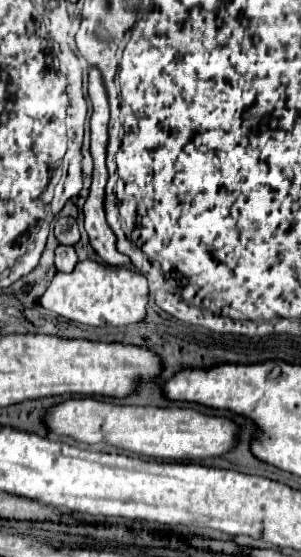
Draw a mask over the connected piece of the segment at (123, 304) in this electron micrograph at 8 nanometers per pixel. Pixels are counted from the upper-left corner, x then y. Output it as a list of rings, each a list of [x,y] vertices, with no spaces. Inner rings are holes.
[[[84,260],[78,262],[70,274],[56,272],[40,302],[46,310],[80,324],[126,326],[144,320],[148,302],[148,282],[142,274],[126,266],[104,266],[94,260]]]

